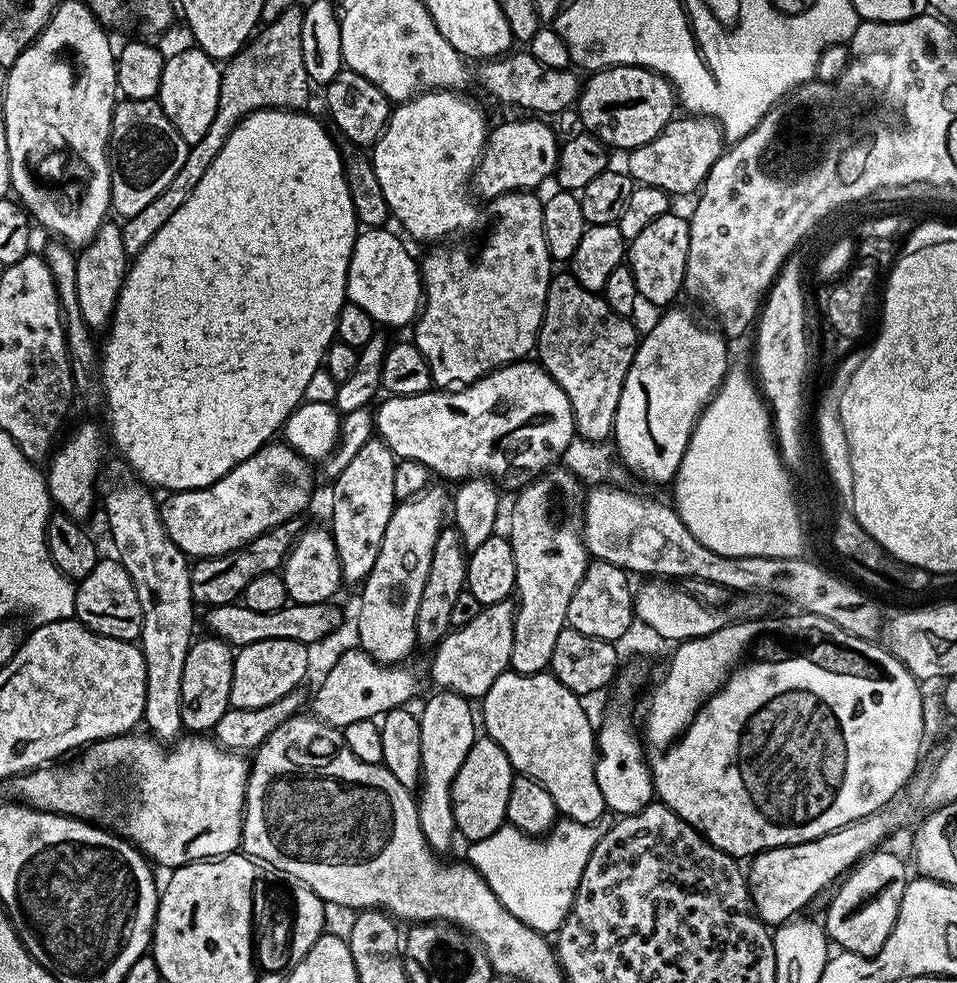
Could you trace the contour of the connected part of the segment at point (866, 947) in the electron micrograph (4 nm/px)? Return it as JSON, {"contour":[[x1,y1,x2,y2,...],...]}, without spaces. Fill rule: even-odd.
{"contour":[[876,850,864,856,839,881,837,892,828,904,828,917,822,920,829,940,838,942,845,952,851,952,853,956,876,956,878,950,882,950,898,918,902,894,910,879,907,866,894,853,884,851]]}

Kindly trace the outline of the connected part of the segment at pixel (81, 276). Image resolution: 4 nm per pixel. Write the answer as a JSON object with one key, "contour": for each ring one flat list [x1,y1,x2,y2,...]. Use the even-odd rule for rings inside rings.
{"contour":[[106,222,94,234,90,243,79,249,76,258,74,278,78,281,78,310,82,310,82,318,89,330,107,329,112,322,112,315,124,285,124,275,128,273,130,257,122,246,122,230,120,224]]}

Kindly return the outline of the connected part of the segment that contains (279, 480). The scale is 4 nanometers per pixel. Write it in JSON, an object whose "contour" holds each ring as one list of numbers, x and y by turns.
{"contour":[[269,442,209,488,171,493,169,500,160,504,166,534,189,558,232,552,266,530,301,515,299,512,312,500,312,468,289,444]]}

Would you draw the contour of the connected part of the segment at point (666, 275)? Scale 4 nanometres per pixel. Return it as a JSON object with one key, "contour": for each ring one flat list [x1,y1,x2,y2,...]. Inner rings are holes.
{"contour":[[668,211,662,218,650,222,638,238,630,241,626,248,626,263,634,274,634,282,638,282,640,300,649,300,652,304,673,303,676,295,681,295,686,270,686,254,690,250,690,230,685,217,675,216,675,211]]}

